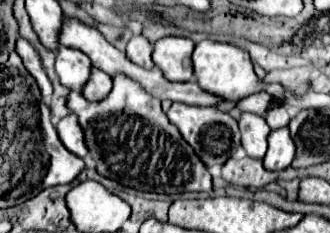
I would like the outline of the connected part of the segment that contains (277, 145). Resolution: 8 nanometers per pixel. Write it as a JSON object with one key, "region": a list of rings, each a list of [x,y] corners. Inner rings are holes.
{"region":[[[276,129],[268,135],[268,151],[264,155],[266,171],[282,171],[290,167],[294,159],[294,143],[290,139],[288,129]]]}

